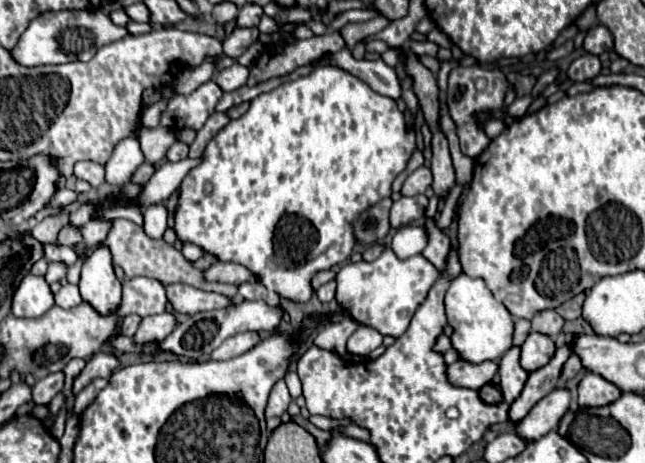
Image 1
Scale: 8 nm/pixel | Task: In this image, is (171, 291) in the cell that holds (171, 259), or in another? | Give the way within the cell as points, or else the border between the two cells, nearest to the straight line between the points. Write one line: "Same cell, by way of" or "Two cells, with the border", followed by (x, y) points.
Two cells, with the border (165, 286), (182, 283), (202, 289), (203, 291), (219, 293), (219, 295), (224, 295), (234, 300)

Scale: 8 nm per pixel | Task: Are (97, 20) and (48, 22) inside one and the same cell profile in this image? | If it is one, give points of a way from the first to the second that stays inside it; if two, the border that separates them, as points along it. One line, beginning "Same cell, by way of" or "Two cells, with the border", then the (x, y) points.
Same cell, by way of (72, 20)

